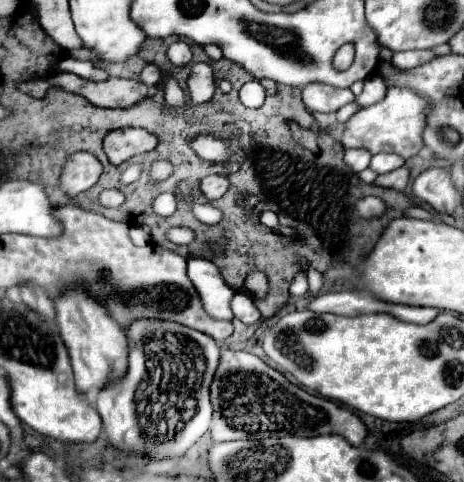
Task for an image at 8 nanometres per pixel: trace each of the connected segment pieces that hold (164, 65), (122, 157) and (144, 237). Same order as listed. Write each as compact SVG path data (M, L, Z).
M170 36L170 38L148 38L148 40L142 44L138 56L140 56L142 60L146 60L146 62L154 62L154 64L156 64L158 68L162 68L162 70L170 70L170 68L172 68L172 62L168 60L166 50L168 50L168 46L170 46L172 42L176 42L176 40L178 40L176 36Z
M140 132L134 136L108 136L104 152L112 164L122 164L132 156L150 152L156 144L156 138L140 138Z
M132 226L130 228L130 240L136 244L136 246L146 246L150 242L150 234L146 234L140 226Z

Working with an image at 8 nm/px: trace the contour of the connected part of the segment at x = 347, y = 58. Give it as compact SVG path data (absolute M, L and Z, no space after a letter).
M346 44L339 49L333 59L334 67L337 70L346 70L353 62L354 46Z

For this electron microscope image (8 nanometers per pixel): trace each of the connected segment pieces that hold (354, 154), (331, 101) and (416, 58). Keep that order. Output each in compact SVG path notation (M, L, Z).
M346 150L346 154L344 154L344 162L346 162L346 166L350 166L350 170L354 174L362 172L364 168L368 168L370 158L372 156L366 150Z
M308 84L302 88L302 102L310 112L336 112L352 100L352 90L340 90L326 84Z
M406 50L406 52L394 52L392 56L392 64L400 70L408 70L408 68L416 68L420 64L424 64L426 60L434 58L436 54L432 50Z

